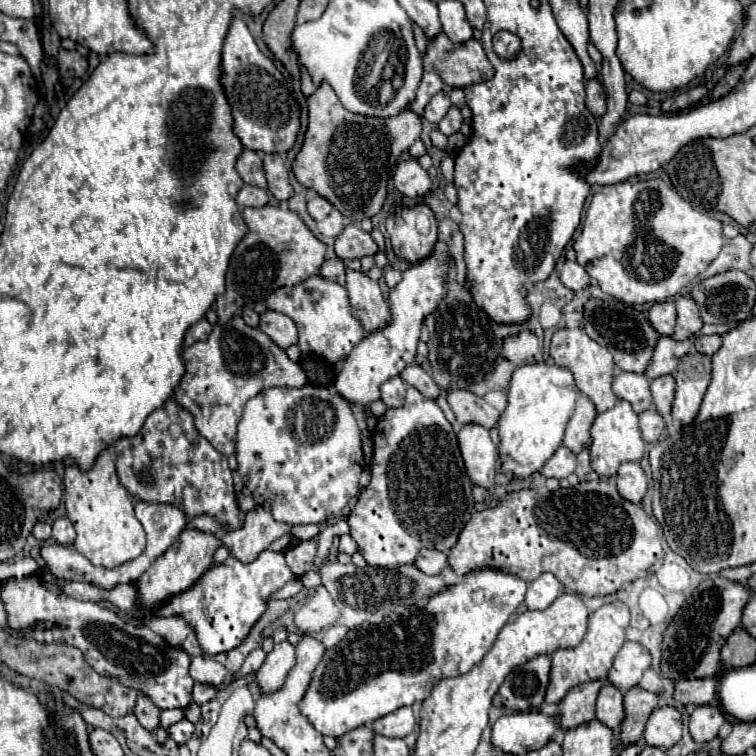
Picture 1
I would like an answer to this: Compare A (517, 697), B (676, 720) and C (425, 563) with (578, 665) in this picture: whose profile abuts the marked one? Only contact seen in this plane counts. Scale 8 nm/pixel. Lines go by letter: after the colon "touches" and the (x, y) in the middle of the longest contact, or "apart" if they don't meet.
A: touches (549, 679)
B: apart
C: apart

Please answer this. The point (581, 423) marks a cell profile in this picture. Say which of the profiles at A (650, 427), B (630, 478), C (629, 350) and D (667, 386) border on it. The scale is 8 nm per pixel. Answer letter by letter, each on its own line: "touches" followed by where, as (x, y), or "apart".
A: apart
B: apart
C: apart
D: apart

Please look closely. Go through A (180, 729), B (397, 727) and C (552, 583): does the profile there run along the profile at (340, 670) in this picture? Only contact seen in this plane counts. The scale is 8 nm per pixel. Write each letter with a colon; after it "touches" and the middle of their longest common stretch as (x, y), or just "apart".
A: apart
B: touches (389, 713)
C: touches (525, 593)

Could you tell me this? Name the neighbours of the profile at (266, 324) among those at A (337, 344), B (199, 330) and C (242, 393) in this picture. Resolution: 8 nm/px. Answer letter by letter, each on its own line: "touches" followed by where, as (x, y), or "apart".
A: touches (290, 319)
B: apart
C: touches (271, 339)

